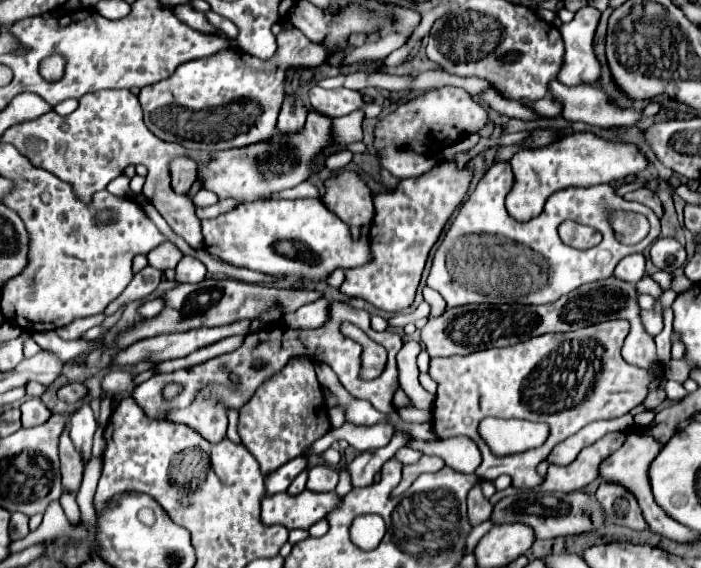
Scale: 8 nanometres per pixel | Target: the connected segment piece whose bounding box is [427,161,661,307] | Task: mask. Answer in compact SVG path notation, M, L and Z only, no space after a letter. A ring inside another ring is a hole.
M505 161L491 165L475 191L467 197L467 203L459 207L457 219L453 221L441 247L437 249L427 285L439 291L449 307L469 303L541 305L557 301L559 297L571 293L585 283L611 277L613 269L623 257L627 257L629 253L645 251L659 237L661 231L659 219L649 207L635 201L625 201L611 185L559 189L547 199L545 209L539 217L529 221L517 221L509 215L505 207L505 197L509 191L507 187L511 185L515 185L511 165ZM609 209L643 213L651 223L649 235L637 245L621 245L615 239L613 229L609 227ZM567 219L597 229L603 235L603 243L587 251L577 251L563 245L557 235L557 227Z

